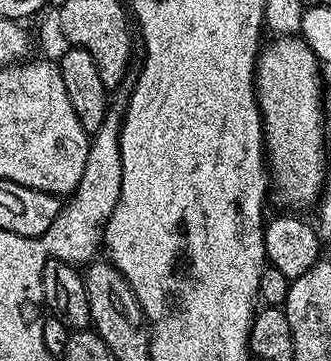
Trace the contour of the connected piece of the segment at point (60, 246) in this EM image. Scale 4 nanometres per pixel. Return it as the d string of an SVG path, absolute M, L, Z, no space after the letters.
M114 99L103 118L103 126L92 133L87 162L83 166L83 178L79 186L62 203L59 214L45 233L39 237L44 251L54 260L62 260L74 266L85 266L98 259L105 238L105 227L119 206L119 190L123 190L123 158L121 157L121 124L125 121L124 99Z

